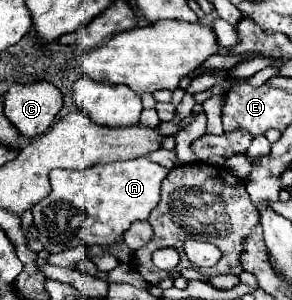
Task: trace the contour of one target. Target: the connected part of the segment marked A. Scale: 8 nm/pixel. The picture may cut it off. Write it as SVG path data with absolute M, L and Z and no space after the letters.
M148 157L92 165L84 171L50 171L52 191L32 207L40 243L48 253L60 253L80 245L112 245L136 219L148 219L160 201L160 185L166 173L170 171L152 163Z

